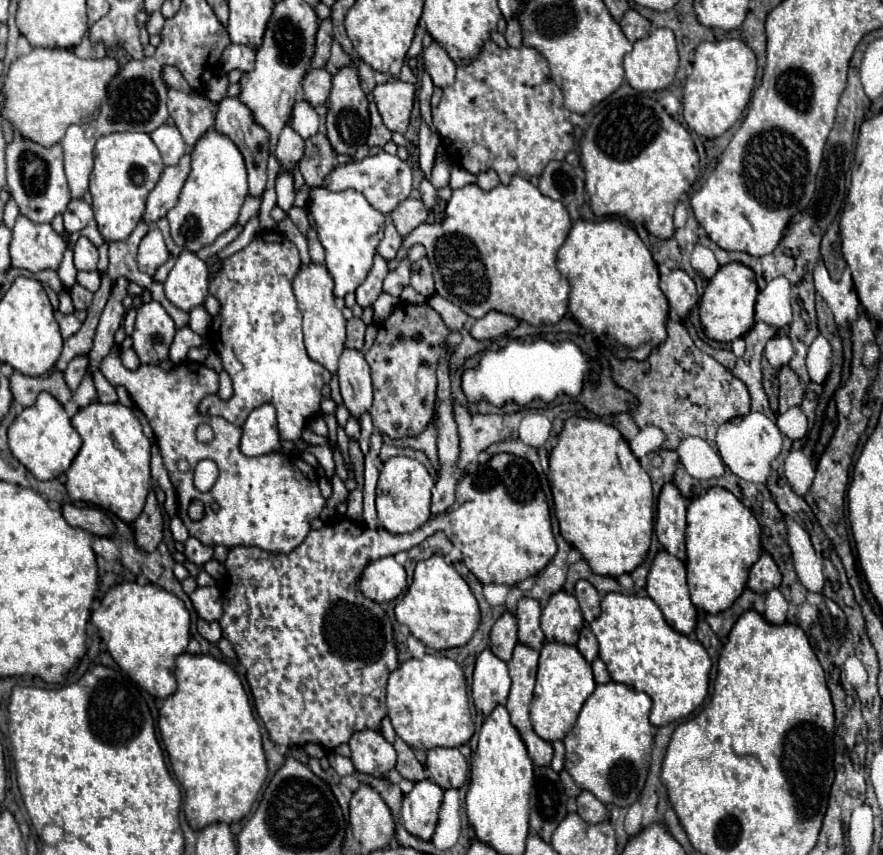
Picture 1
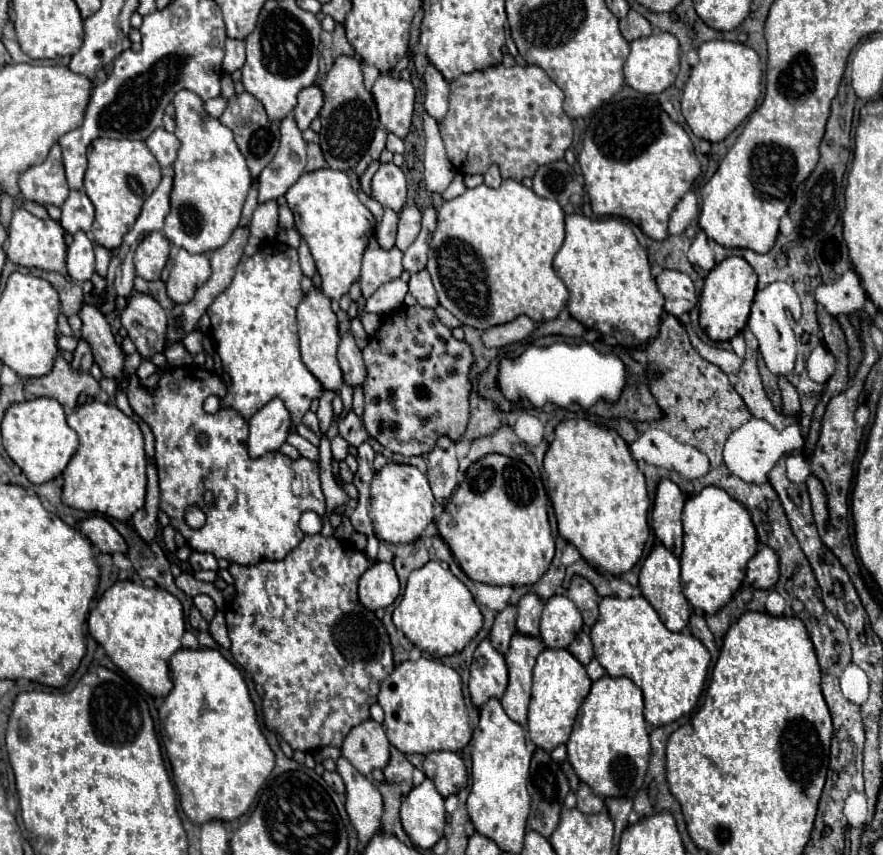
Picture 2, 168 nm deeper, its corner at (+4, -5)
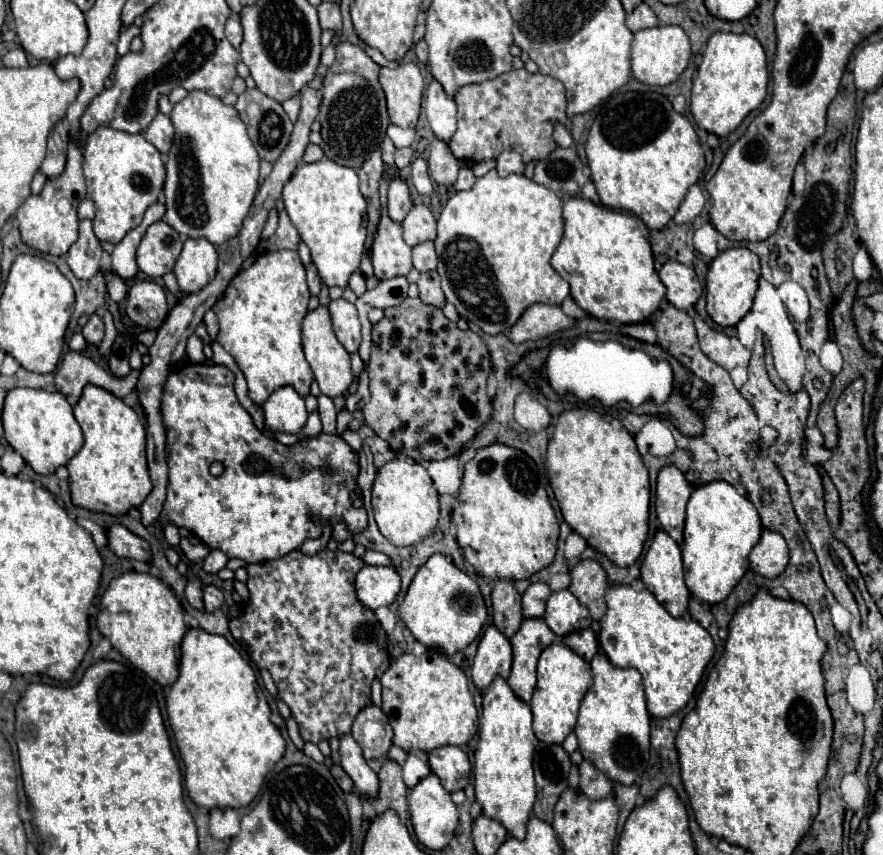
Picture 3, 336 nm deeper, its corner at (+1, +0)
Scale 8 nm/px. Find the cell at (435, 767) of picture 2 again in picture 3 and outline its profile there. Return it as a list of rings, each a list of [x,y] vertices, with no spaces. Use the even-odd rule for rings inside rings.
[[[441,746],[429,754],[431,772],[439,776],[447,792],[461,790],[471,774],[471,764],[467,754],[459,746]]]

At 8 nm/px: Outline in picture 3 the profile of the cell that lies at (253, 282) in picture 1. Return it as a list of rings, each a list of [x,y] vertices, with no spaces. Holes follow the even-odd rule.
[[[297,250],[261,254],[251,268],[235,276],[225,296],[213,306],[219,318],[217,342],[235,358],[245,374],[249,398],[263,404],[281,386],[293,386],[303,398],[309,394],[313,372],[301,346],[301,322],[307,314],[309,290]]]

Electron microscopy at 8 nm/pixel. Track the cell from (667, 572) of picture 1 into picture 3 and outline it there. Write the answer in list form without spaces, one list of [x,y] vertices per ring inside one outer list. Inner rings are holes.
[[[659,530],[655,534],[655,538],[653,538],[643,562],[641,562],[641,580],[647,586],[647,590],[655,594],[659,604],[663,604],[663,608],[667,608],[667,612],[671,612],[671,616],[683,616],[687,612],[689,590],[687,590],[685,580],[683,580],[681,548],[665,530]]]

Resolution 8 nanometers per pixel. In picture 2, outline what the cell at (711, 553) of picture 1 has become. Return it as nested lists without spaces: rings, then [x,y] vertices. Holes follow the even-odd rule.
[[[704,487],[696,497],[692,497],[692,499],[688,499],[688,503],[684,505],[682,511],[682,525],[683,525],[683,551],[682,555],[680,555],[680,566],[681,566],[681,585],[682,585],[682,593],[684,593],[684,597],[688,599],[688,603],[694,607],[694,609],[702,609],[704,613],[708,613],[708,615],[714,615],[714,613],[718,613],[730,599],[732,599],[732,595],[738,591],[738,587],[742,585],[742,581],[744,581],[744,575],[746,575],[746,563],[756,555],[756,551],[758,551],[758,537],[756,533],[756,529],[754,529],[754,525],[752,525],[752,519],[750,519],[750,515],[748,515],[748,511],[738,503],[738,501],[734,501],[724,489],[720,489],[720,487]]]

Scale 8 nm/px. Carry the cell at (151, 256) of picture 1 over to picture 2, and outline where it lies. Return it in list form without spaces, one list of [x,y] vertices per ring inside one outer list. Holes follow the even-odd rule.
[[[150,233],[148,237],[144,237],[134,257],[136,275],[146,281],[160,279],[160,273],[168,261],[168,253],[170,253],[170,241],[162,233]]]

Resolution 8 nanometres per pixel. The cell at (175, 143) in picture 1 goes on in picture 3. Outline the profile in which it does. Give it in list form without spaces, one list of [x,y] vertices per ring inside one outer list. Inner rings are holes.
[[[159,112],[155,120],[143,130],[143,138],[151,142],[161,154],[167,154],[171,148],[171,140],[173,140],[173,124],[169,116]]]

